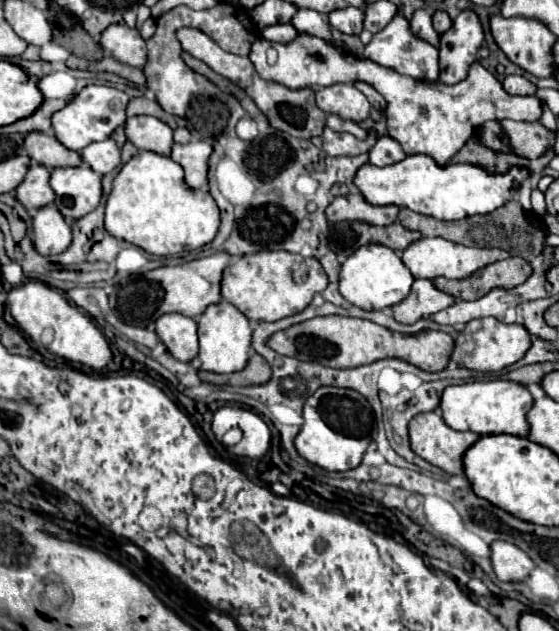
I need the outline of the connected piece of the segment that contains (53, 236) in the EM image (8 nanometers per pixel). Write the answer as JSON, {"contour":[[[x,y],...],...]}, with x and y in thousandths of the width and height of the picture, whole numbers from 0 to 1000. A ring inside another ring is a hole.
{"contour":[[[98,325],[70,331],[59,344],[59,369],[63,395],[73,404],[106,404],[127,388],[127,360]]]}

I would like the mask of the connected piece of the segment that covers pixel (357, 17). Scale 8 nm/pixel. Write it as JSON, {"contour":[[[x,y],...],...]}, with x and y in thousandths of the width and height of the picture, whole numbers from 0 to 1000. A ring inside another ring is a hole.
{"contour":[[[617,11],[589,21],[589,36],[606,46],[610,52],[635,52],[649,49],[649,17],[639,11]]]}

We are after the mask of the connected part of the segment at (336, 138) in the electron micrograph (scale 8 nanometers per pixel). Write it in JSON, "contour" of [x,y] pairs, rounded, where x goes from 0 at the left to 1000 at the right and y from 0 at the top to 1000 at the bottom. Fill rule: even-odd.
{"contour":[[[581,204],[574,217],[578,217],[578,239],[585,246],[596,246],[596,249],[646,246],[646,242],[657,242],[671,230],[674,208],[660,204],[653,220],[639,220],[628,211],[599,211],[596,204]]]}

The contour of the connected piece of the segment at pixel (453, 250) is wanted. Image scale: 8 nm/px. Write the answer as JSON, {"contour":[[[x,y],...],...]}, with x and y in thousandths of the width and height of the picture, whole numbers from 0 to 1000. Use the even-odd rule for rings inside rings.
{"contour":[[[757,376],[742,385],[735,385],[725,401],[717,404],[721,417],[732,423],[739,439],[753,442],[782,442],[782,439],[800,439],[800,442],[828,442],[850,433],[853,426],[886,417],[893,410],[903,410],[900,395],[857,395],[857,391],[832,391],[810,382],[800,382],[792,376]]]}

